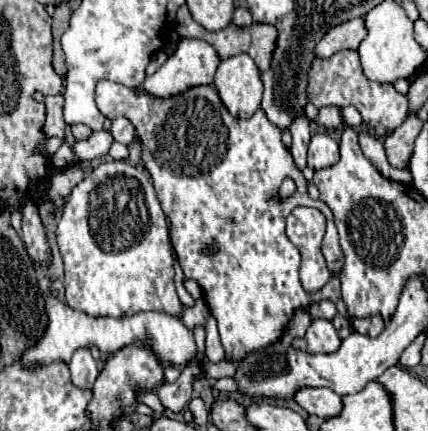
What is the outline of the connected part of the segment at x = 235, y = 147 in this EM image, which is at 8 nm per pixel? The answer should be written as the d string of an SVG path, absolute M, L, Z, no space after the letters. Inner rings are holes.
M98 81L96 85L96 105L100 113L108 119L124 115L136 127L142 139L142 159L144 167L152 175L158 201L164 215L170 221L172 247L180 259L186 279L196 279L204 291L204 299L210 307L212 317L218 321L218 333L226 351L224 361L240 361L248 353L258 351L280 339L284 327L292 319L294 311L308 309L312 303L324 299L340 299L340 279L338 273L344 265L342 249L338 243L338 231L334 225L332 211L326 203L314 201L308 195L308 185L302 173L296 169L290 151L280 141L280 129L268 121L268 117L258 109L250 119L236 119L222 105L216 89L212 85L192 87L170 99L148 97L142 89L130 89L114 81ZM292 177L298 191L290 199L278 199L278 187L282 179ZM296 207L316 207L326 217L326 235L322 239L322 253L332 273L330 281L316 293L306 293L298 279L300 251L286 237L284 225L286 217ZM208 245L218 249L216 255L202 255L200 251Z

